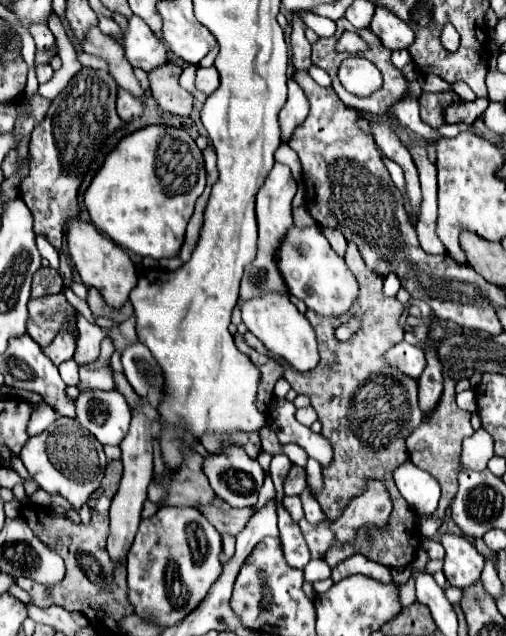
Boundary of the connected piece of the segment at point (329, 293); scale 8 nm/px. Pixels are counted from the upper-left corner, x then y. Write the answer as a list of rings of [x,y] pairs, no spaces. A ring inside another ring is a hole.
[[[292,225],[276,251],[276,267],[286,283],[288,293],[302,299],[308,309],[314,309],[320,315],[340,317],[342,313],[348,311],[348,307],[356,299],[358,293],[356,279],[348,271],[344,259],[340,259],[332,251],[328,239],[322,235],[318,225],[312,227]]]

